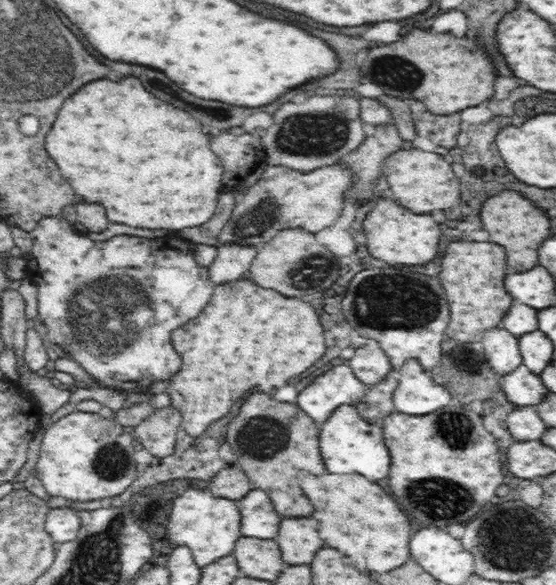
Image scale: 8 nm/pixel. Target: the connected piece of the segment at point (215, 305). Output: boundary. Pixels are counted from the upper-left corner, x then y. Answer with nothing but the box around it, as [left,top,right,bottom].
[165,280,326,437]

